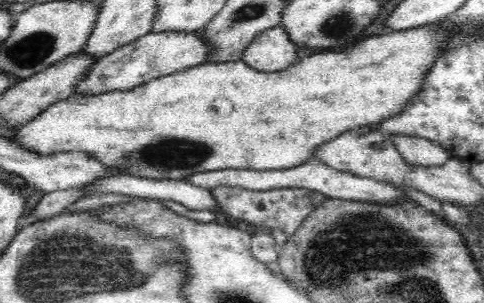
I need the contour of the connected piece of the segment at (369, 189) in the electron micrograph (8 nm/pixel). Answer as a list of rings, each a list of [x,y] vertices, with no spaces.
[[[311,158],[307,163],[302,163],[289,169],[267,169],[265,171],[254,169],[218,169],[215,171],[202,171],[191,174],[188,178],[193,185],[203,189],[215,189],[215,187],[242,187],[253,191],[271,191],[271,189],[310,189],[313,192],[322,193],[328,198],[337,198],[351,201],[368,201],[395,203],[401,198],[408,198],[405,191],[398,186],[387,185],[385,181],[377,181],[370,177],[363,177],[349,171],[337,170],[317,158]]]

